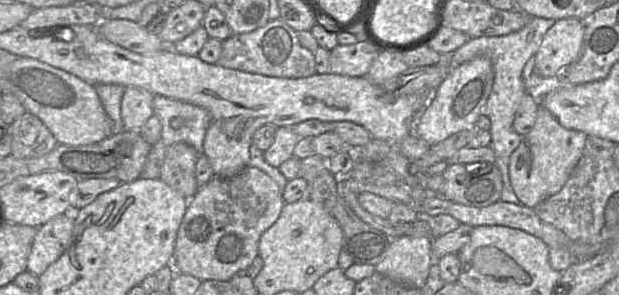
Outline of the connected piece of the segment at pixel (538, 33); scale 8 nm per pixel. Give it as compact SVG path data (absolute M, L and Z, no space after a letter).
M533 16L520 30L503 36L481 36L469 39L464 45L453 52L451 67L456 67L478 56L490 58L494 68L494 82L490 95L481 110L491 120L490 146L495 152L495 164L502 175L503 189L501 200L522 204L515 194L509 178L509 162L513 151L519 146L524 136L517 133L513 121L522 97L527 92L523 82L523 68L529 58L535 55L547 30L557 20Z

